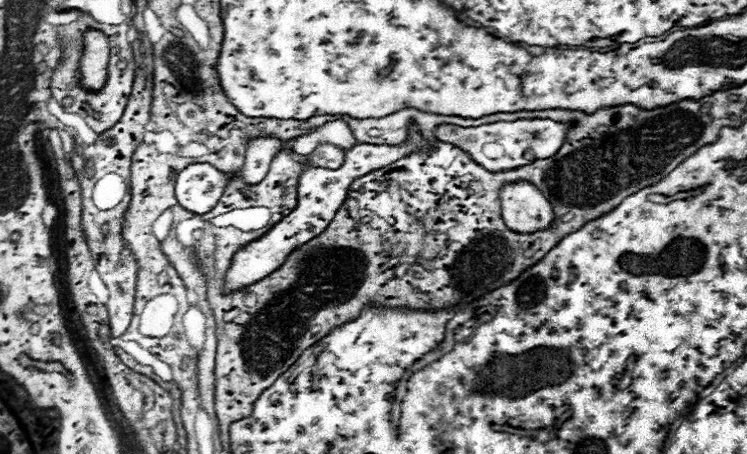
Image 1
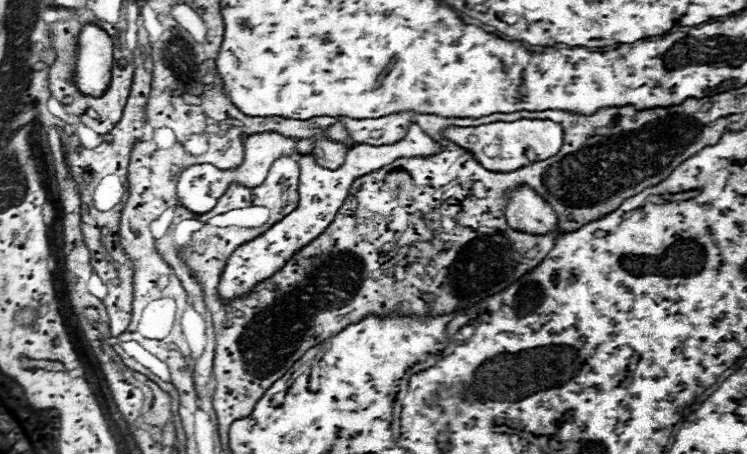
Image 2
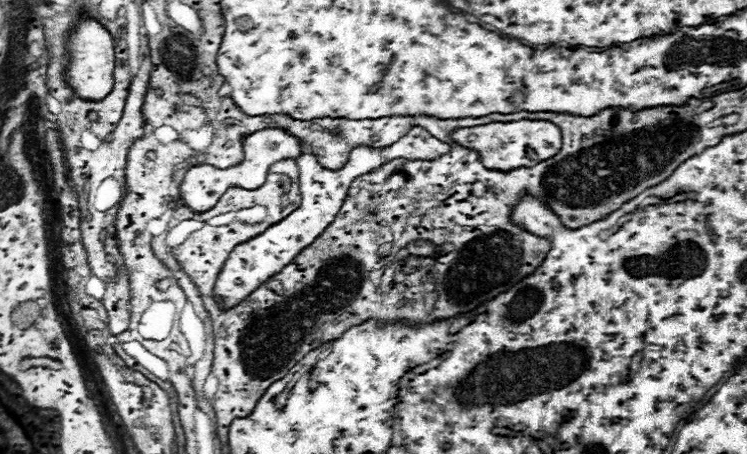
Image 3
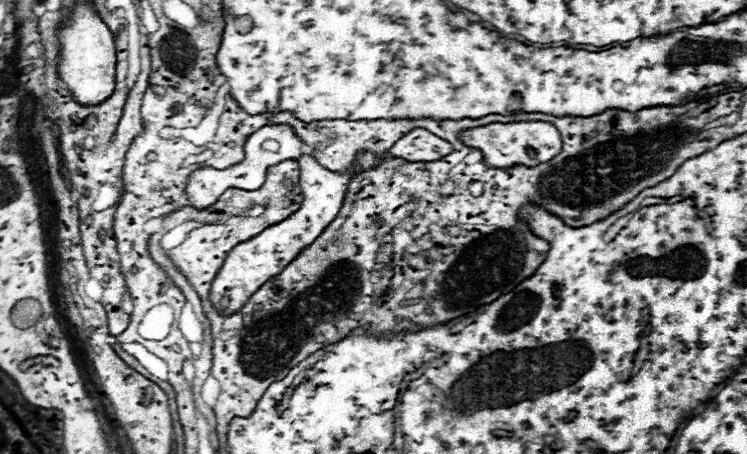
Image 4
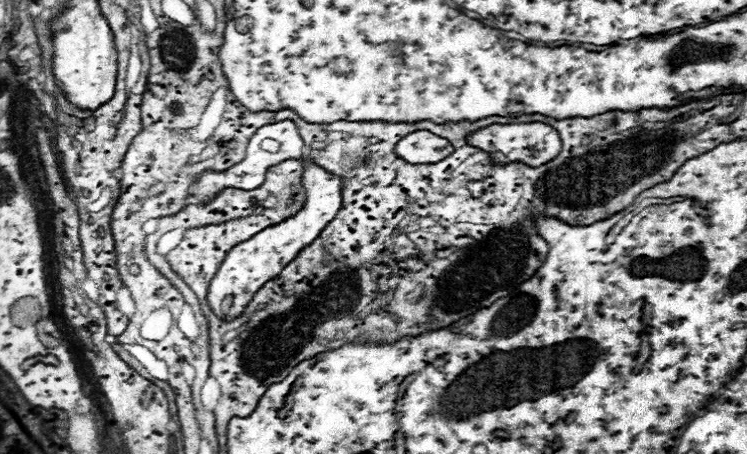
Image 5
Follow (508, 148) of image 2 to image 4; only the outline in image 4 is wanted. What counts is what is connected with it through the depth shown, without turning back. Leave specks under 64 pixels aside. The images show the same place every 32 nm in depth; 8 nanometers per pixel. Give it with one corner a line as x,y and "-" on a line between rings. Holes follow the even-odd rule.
508,122
508,124
488,124
470,130
462,130
458,134
460,142
468,148
476,148
484,156
484,164
490,168
512,168
512,166
534,166
546,160
552,160
560,148
562,138
554,124
550,122

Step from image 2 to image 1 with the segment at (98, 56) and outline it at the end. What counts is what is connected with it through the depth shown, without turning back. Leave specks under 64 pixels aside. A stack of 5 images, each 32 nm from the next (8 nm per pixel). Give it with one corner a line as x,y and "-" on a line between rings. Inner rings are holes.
98,30
84,34
84,56
82,56
82,84
92,90
100,90
106,82
108,66
108,38

